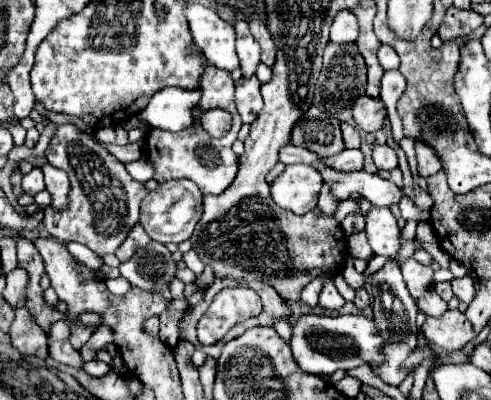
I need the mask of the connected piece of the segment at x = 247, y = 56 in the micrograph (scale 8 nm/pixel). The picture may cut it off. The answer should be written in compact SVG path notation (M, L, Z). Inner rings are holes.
M237 21L235 25L237 31L237 57L241 61L241 71L243 77L253 77L257 71L257 65L261 63L261 47L255 41L255 37L249 31L249 25L245 21Z

